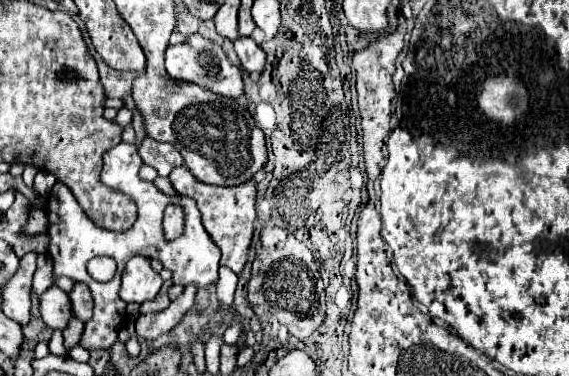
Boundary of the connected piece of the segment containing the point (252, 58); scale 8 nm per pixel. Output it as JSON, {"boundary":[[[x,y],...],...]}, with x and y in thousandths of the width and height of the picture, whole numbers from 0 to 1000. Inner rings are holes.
{"boundary":[[[415,101],[411,133],[422,154],[425,186],[432,191],[460,191],[467,170],[467,138],[443,101]]]}

